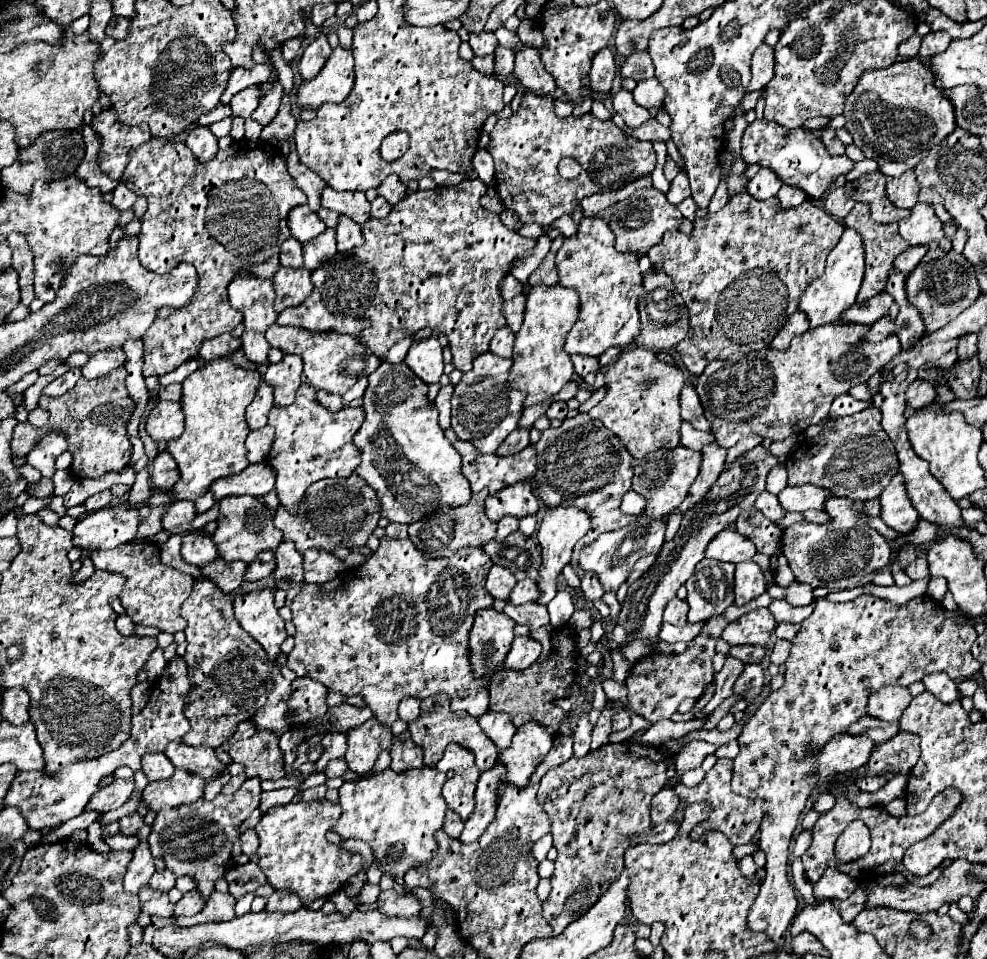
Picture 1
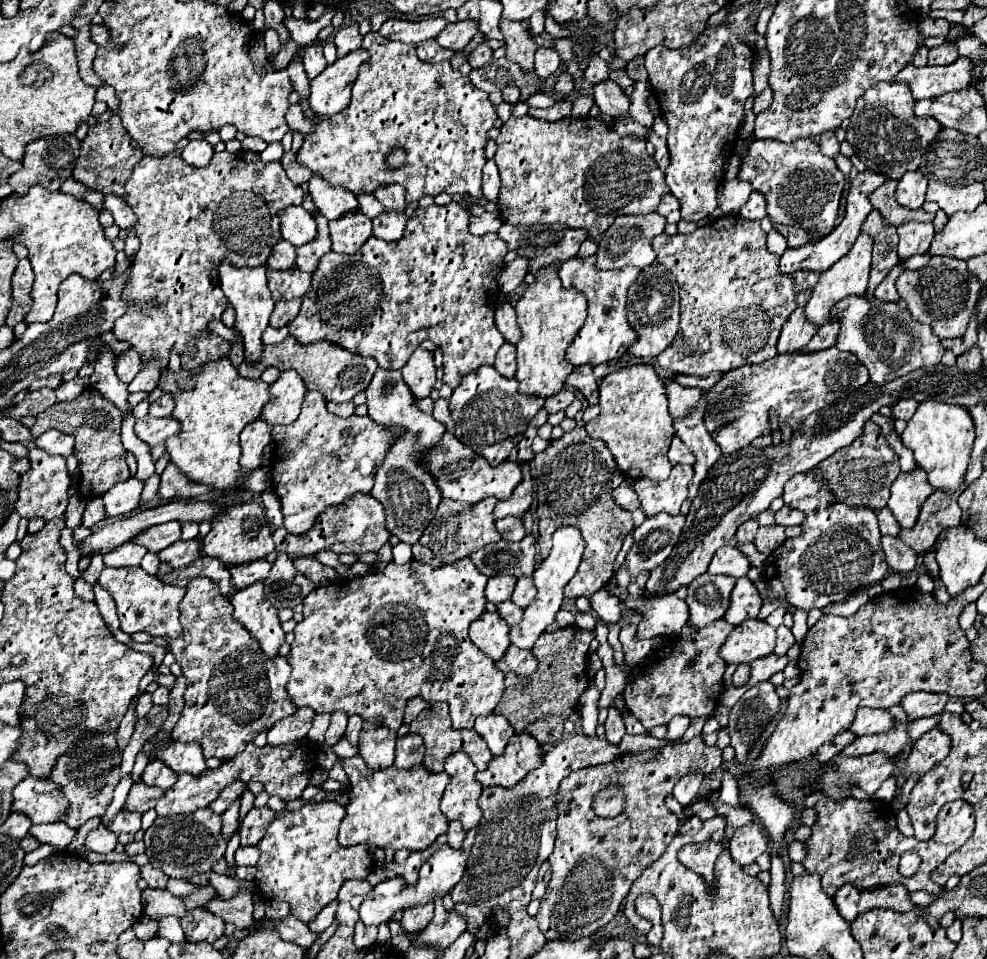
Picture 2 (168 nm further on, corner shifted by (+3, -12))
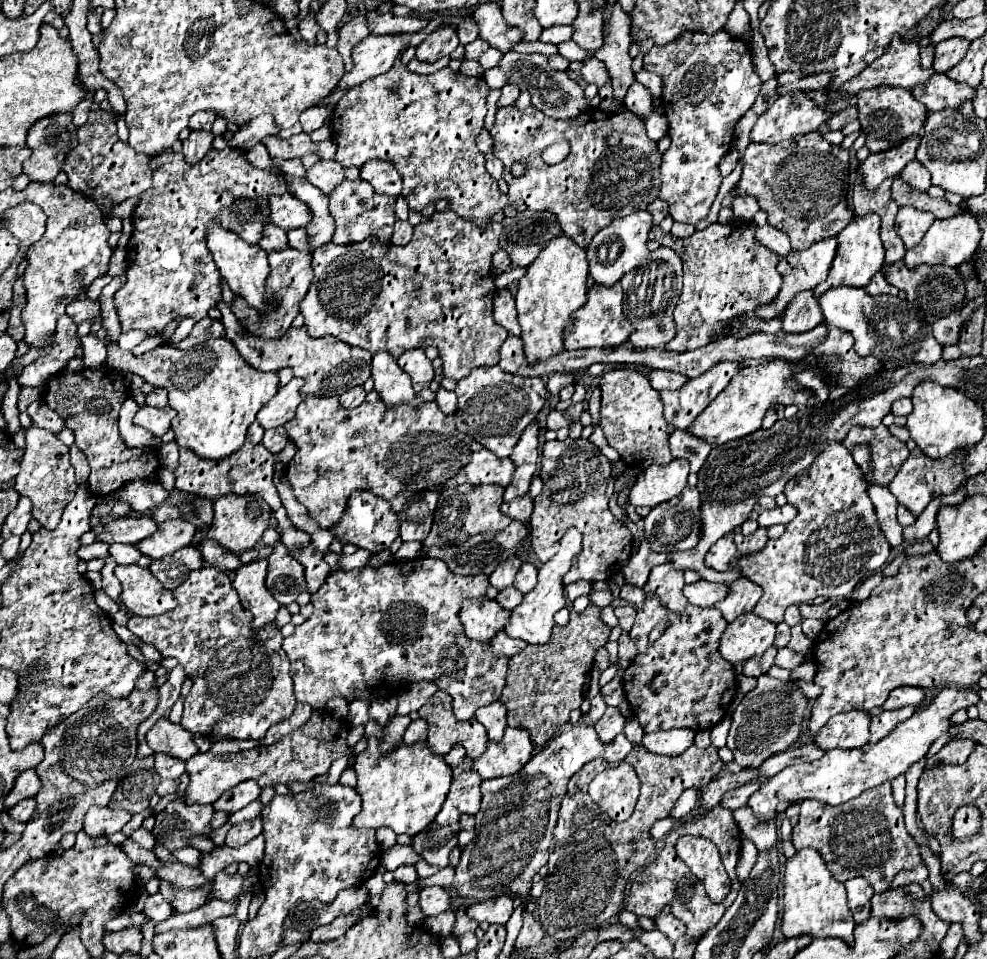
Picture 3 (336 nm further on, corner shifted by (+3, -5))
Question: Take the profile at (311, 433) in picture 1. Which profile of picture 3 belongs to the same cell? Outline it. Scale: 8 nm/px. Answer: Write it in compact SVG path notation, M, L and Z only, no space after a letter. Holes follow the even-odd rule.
M306 396L298 406L296 416L286 422L284 428L288 438L296 444L296 454L286 466L286 480L290 482L296 500L308 508L308 514L320 528L330 528L340 520L346 500L354 490L372 490L374 494L390 500L402 490L440 492L460 484L508 486L514 476L514 464L508 458L500 460L470 436L460 436L454 416L444 414L436 402L422 402L418 398L410 404L388 410L382 402L364 402L358 408L342 408L336 396Z

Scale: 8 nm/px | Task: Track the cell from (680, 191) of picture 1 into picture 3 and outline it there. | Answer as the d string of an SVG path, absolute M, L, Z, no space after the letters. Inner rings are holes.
M656 198L650 206L648 206L648 212L652 214L652 218L654 218L654 224L660 224L660 220L668 214L668 206L666 206L666 202L664 200L660 200L660 198Z

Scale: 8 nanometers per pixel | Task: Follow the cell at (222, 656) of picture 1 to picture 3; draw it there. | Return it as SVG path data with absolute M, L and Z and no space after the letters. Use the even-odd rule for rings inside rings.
M204 566L200 570L192 570L190 576L174 590L178 598L176 610L164 616L132 616L128 620L128 630L136 634L142 642L152 644L162 656L174 656L186 670L186 676L192 680L192 690L184 702L184 714L180 726L192 734L216 738L236 738L236 740L260 740L266 730L288 718L294 712L296 698L292 692L290 678L290 662L286 652L282 650L282 634L276 624L268 624L260 630L252 630L252 614L242 608L236 590L232 588L230 576L214 566Z

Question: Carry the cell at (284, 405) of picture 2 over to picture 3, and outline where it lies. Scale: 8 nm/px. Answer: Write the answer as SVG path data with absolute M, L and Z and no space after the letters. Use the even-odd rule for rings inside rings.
M292 378L286 386L278 388L276 396L258 412L258 422L262 428L278 428L294 418L298 404L302 402L302 378Z

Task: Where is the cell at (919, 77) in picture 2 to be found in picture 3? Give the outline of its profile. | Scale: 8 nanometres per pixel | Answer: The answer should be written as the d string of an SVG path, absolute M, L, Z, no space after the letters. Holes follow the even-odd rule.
M894 38L882 58L874 60L862 74L854 76L850 82L842 84L846 92L858 94L864 88L874 86L900 86L912 90L914 86L922 86L932 78L936 72L930 68L920 66L920 44L912 42L906 44L902 38Z

